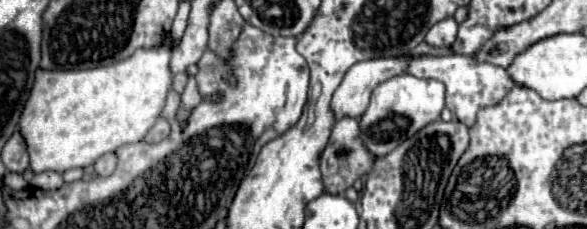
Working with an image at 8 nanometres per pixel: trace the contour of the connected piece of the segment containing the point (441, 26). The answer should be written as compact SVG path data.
M445 18L437 22L425 36L429 46L451 46L457 38L457 22L453 18Z

